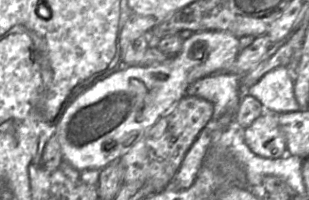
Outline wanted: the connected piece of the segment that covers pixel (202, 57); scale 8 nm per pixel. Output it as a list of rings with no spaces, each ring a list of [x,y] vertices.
[[[228,31],[196,32],[184,39],[181,51],[159,65],[122,66],[115,72],[82,90],[65,109],[55,130],[61,146],[63,160],[79,171],[106,167],[119,162],[133,145],[162,116],[167,114],[183,97],[187,88],[196,80],[222,73],[230,68],[239,54],[239,38]]]

